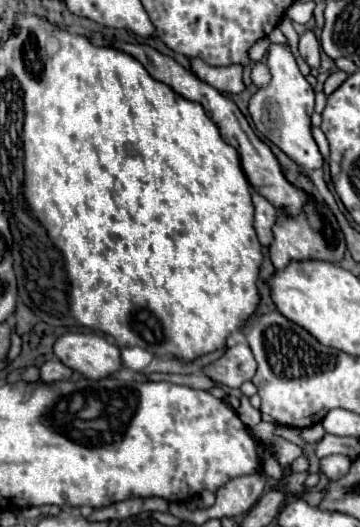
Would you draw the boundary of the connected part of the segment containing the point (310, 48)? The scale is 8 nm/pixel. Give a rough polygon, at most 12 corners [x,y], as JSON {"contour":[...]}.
{"contour":[[312,31],[300,37],[300,55],[312,67],[320,67],[320,43]]}

